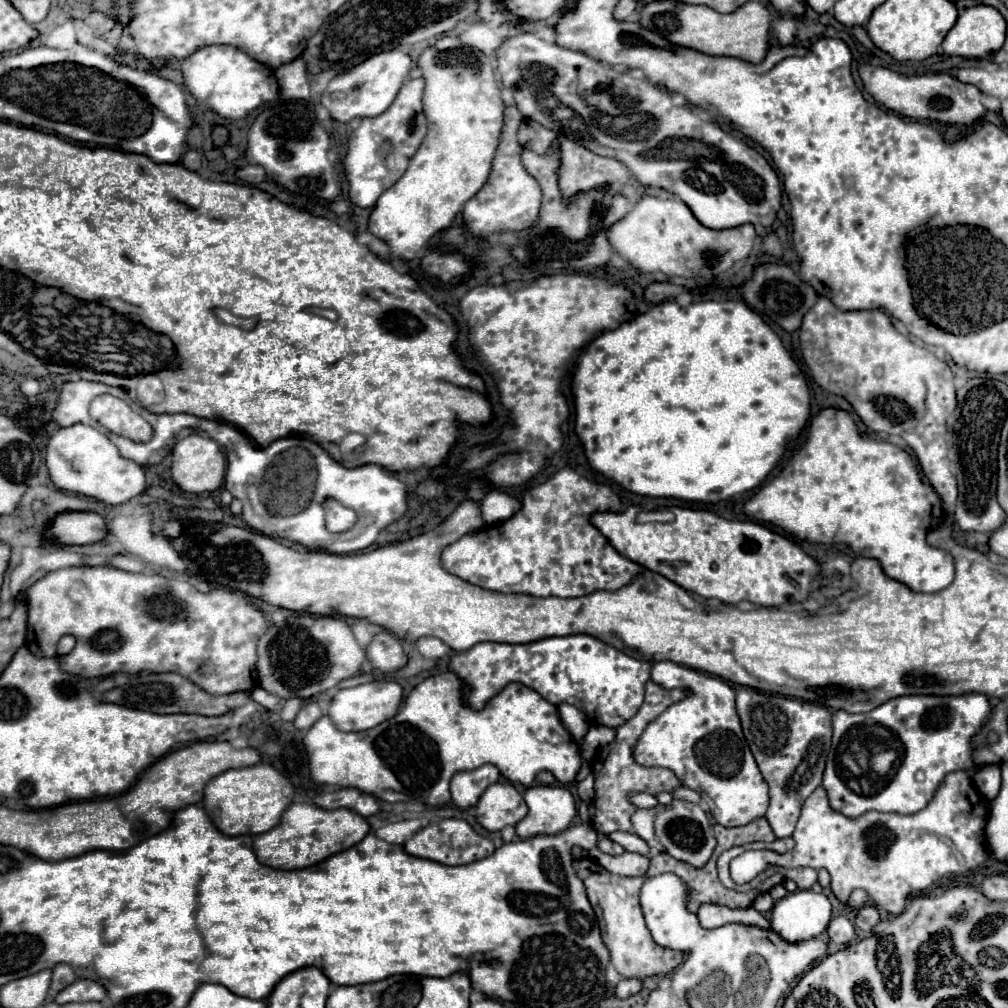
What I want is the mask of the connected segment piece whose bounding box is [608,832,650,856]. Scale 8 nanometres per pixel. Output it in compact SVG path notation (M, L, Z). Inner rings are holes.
M612 832L612 834L608 834L608 838L612 842L616 842L616 844L620 844L620 846L624 846L628 852L638 852L638 854L646 854L646 856L650 854L648 844L640 836L636 836L636 834L630 834L630 832Z

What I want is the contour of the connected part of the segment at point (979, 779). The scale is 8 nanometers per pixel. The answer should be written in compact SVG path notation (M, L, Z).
M984 764L972 774L972 782L982 796L992 800L1000 790L1000 768L996 764Z

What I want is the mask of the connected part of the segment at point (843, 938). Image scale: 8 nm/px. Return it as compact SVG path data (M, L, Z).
M838 916L838 918L832 918L830 924L828 924L828 936L834 944L850 944L856 936L854 932L854 926L848 918L844 916Z

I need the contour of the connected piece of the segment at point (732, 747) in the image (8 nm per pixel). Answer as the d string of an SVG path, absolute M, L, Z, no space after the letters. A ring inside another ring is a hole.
M652 662L650 674L651 680L663 688L686 687L690 694L684 700L666 708L654 722L648 724L648 728L642 732L634 748L634 760L642 766L670 768L678 776L682 786L688 786L702 794L712 816L722 826L744 826L756 818L762 818L764 812L768 810L768 784L764 784L764 778L760 776L756 760L748 748L748 742L744 740L744 734L740 728L740 716L736 716L734 688L722 682L720 678L714 680L712 675L696 672L692 668L684 668L672 662Z

